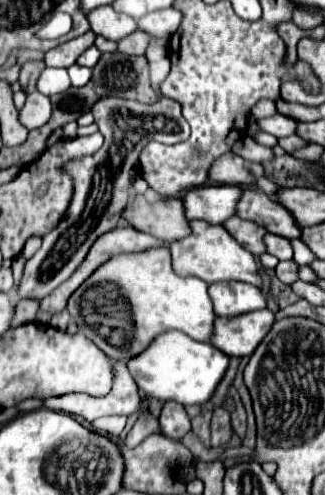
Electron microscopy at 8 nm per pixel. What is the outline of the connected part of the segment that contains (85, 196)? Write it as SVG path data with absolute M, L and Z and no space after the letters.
M102 96L90 112L94 116L94 124L98 124L98 130L104 132L104 146L92 156L68 162L66 170L74 178L72 204L60 224L48 236L44 236L40 250L26 262L16 290L16 300L42 300L48 296L82 264L94 240L118 226L120 214L130 200L128 174L134 164L138 164L138 154L150 142L150 138L176 144L188 140L190 136L190 126L180 112L180 104L168 98L160 98L154 104L140 104L138 100Z

